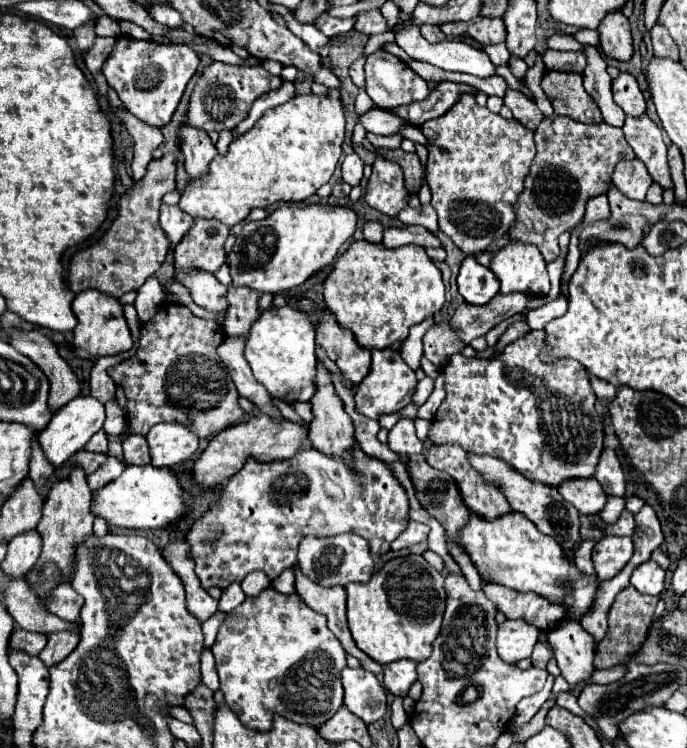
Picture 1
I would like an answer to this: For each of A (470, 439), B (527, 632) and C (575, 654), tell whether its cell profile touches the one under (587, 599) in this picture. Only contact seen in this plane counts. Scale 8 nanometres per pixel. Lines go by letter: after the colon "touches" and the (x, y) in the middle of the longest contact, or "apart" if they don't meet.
A: touches (490, 519)
B: apart
C: touches (572, 620)

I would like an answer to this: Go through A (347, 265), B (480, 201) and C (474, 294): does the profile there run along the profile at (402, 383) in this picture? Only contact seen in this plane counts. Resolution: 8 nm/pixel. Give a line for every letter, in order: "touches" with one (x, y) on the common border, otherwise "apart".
A: touches (383, 349)
B: apart
C: apart

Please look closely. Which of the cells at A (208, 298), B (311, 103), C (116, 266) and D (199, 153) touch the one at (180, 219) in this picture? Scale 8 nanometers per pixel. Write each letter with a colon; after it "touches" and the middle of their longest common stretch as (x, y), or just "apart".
A: apart
B: touches (185, 211)
C: touches (162, 228)
D: apart

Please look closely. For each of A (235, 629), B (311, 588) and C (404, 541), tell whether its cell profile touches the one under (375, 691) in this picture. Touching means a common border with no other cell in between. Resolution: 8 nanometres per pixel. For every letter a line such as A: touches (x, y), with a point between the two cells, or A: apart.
A: touches (342, 684)
B: touches (369, 671)
C: apart

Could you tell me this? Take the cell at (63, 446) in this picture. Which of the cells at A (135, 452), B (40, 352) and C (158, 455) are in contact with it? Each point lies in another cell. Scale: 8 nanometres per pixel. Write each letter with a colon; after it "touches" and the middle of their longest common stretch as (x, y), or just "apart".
A: apart
B: touches (66, 403)
C: apart

